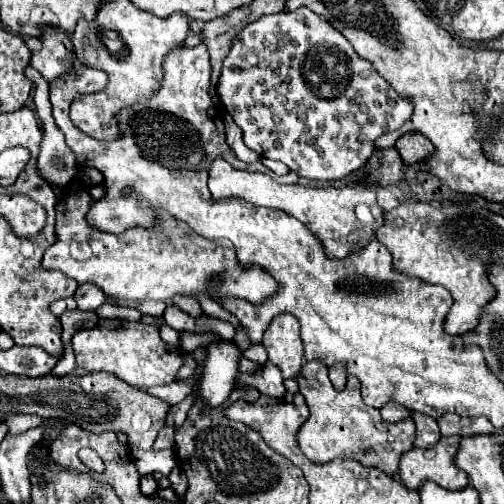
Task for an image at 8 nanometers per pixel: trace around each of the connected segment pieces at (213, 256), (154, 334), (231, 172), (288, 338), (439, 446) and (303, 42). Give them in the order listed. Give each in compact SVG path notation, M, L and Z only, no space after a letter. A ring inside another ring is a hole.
M80 186L78 192L68 188L56 202L56 242L44 252L44 268L60 270L78 284L92 282L114 300L172 300L176 294L218 294L220 298L242 298L258 306L280 290L266 270L256 264L246 266L238 262L230 240L206 240L196 236L196 232L166 210L156 214L158 224L154 228L136 226L122 234L94 230L86 222L88 200L92 200L88 188ZM72 244L80 246L80 256L72 252ZM216 278L218 284L212 284Z
M100 320L96 328L80 330L72 336L76 364L86 372L110 372L134 388L150 388L172 384L180 366L184 364L184 354L170 348L154 324L128 322L128 320Z
M216 158L208 170L208 188L214 200L242 198L254 206L278 208L306 224L322 242L330 258L346 258L354 250L366 246L374 232L384 224L384 210L378 206L376 192L368 188L310 188L282 186L266 174L232 168L224 158Z
M290 314L274 318L262 340L268 360L282 370L284 378L296 378L304 364L304 348L300 338L300 324Z
M460 436L440 438L432 448L412 448L400 458L400 480L416 490L422 482L432 480L446 490L462 490L468 486L468 476L454 466L454 454Z
M298 8L294 12L280 12L280 14L270 14L270 16L260 16L258 20L246 24L232 40L232 48L228 52L228 56L222 62L222 72L220 72L220 82L216 88L224 108L228 110L228 114L234 118L234 122L242 128L244 134L244 142L248 148L252 148L254 152L258 152L264 158L270 160L280 160L284 162L292 172L296 172L302 178L314 178L314 180L336 180L336 178L344 178L350 172L354 172L356 168L360 168L370 154L374 152L374 140L386 132L392 132L396 128L400 128L408 116L412 114L412 104L406 98L400 98L396 94L396 90L392 90L392 86L388 86L388 82L384 82L384 78L380 78L380 74L376 74L376 70L372 68L370 62L364 62L354 50L352 46L348 46L348 40L338 32L332 30L332 26L328 26L328 22L324 18L320 18L318 14L314 14L308 8Z

